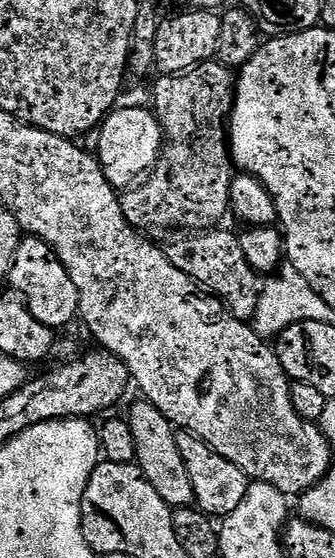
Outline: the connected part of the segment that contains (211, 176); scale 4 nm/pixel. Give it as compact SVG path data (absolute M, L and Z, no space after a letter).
M217 60L201 62L196 68L186 70L183 74L162 74L155 77L154 82L154 106L152 105L152 113L162 125L162 137L165 145L163 145L162 153L158 156L158 163L154 166L152 173L145 180L139 181L133 188L127 189L121 195L122 211L124 212L124 220L128 220L128 224L132 224L134 229L139 232L151 232L150 230L176 230L174 232L205 232L212 231L221 227L222 222L231 213L230 208L230 185L236 173L236 167L232 161L231 143L228 141L228 123L231 121L231 115L234 113L234 88L236 85L235 71L230 70L224 64L220 64Z

